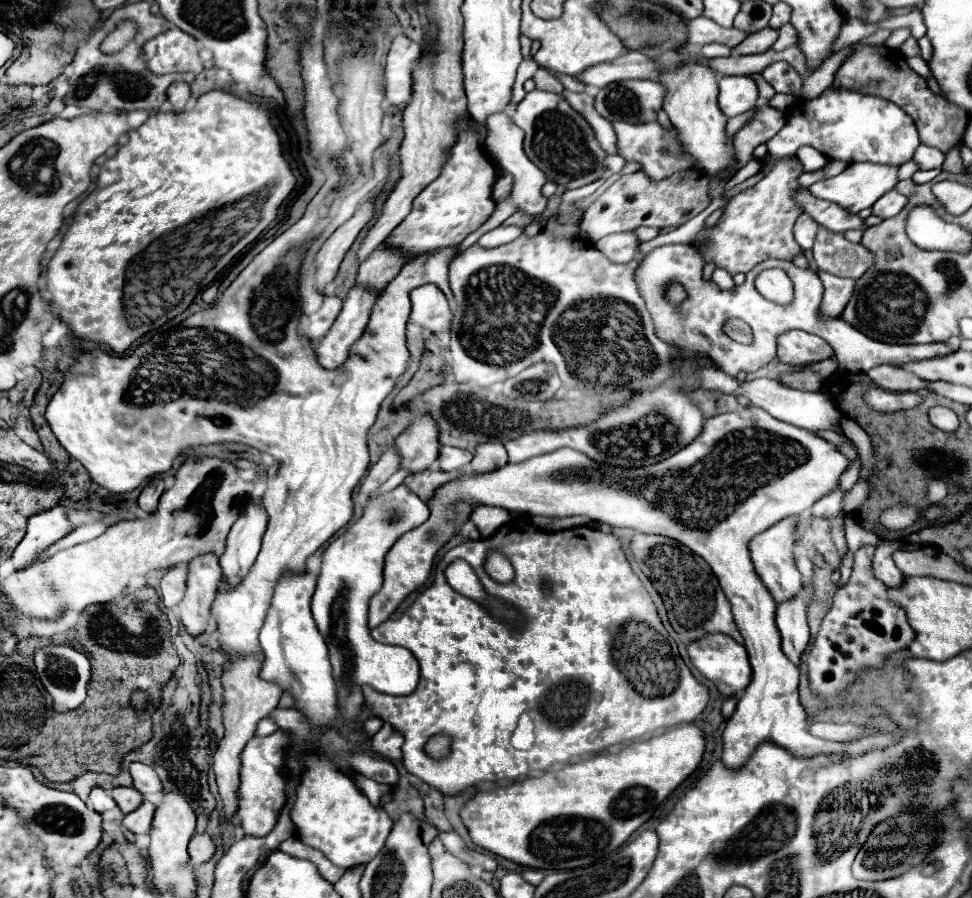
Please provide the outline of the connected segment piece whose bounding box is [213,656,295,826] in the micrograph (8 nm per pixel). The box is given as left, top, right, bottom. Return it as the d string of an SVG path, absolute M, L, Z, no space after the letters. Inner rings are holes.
M249 656L249 658L233 658L229 664L225 666L225 674L223 674L223 688L225 688L225 704L223 704L223 724L225 724L225 738L219 742L219 748L215 752L215 760L213 760L213 770L217 776L217 784L219 784L219 794L225 806L225 818L227 822L231 822L233 826L237 826L237 808L239 808L239 784L241 784L241 752L245 748L245 744L255 736L257 730L257 722L265 716L269 716L281 698L279 708L291 708L293 706L293 694L283 694L281 688L277 684L271 684L263 678L259 678L261 672L261 660L257 656Z

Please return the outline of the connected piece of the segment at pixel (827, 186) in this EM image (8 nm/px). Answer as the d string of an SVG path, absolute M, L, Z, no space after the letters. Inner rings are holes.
M849 164L841 174L829 178L829 180L819 180L809 186L809 192L817 198L829 200L839 204L841 208L849 210L851 214L861 212L863 208L871 208L877 198L881 198L885 192L895 188L897 184L897 168L881 166L881 164Z

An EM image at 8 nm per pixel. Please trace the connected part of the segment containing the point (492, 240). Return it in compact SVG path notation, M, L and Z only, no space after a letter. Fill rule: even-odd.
M499 226L499 228L483 234L483 236L477 240L477 244L483 246L483 248L495 248L495 246L509 244L511 240L517 240L521 234L523 234L523 230L517 228L517 226Z

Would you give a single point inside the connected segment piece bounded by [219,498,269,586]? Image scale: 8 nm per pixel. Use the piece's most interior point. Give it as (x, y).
(245, 537)

